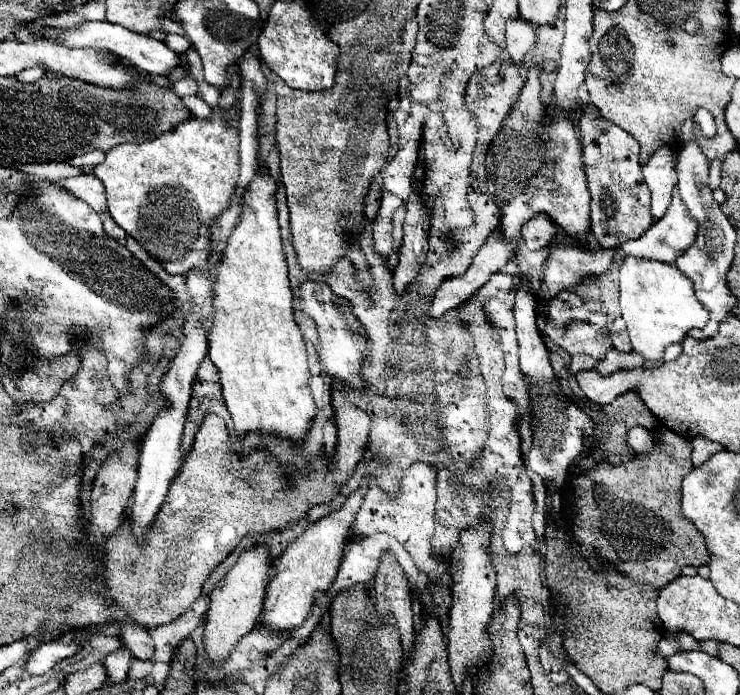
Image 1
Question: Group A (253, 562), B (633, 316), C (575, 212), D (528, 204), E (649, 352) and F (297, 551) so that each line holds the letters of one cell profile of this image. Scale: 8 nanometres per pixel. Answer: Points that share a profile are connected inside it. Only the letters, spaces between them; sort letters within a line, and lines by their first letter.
A
B E
C D
F

